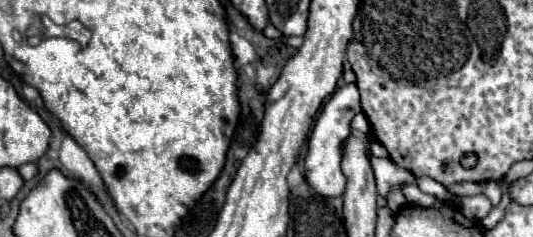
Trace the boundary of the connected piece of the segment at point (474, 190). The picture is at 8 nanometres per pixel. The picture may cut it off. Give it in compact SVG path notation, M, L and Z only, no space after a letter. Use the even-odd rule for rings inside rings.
M461 182L461 184L453 184L449 186L451 192L459 194L459 196L475 196L475 194L481 194L481 184L475 184L475 182Z

